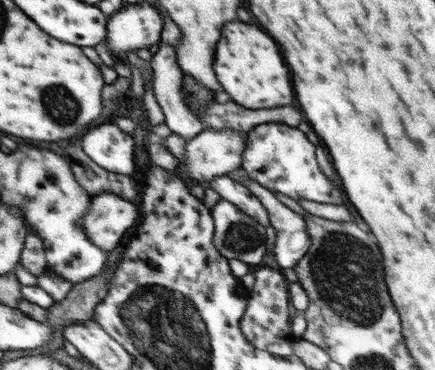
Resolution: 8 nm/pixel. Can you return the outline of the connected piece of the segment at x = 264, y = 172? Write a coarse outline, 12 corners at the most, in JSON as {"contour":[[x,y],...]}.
{"contour":[[303,129],[246,133],[240,168],[261,187],[329,205],[343,189],[323,173]]}

